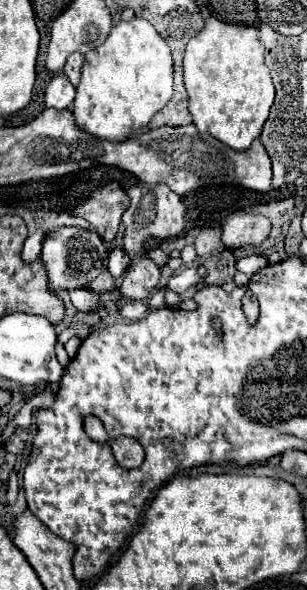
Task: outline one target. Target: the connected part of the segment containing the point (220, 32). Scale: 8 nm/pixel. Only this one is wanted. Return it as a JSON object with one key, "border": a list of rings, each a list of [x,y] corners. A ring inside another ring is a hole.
{"border":[[[215,16],[205,20],[201,32],[185,48],[183,70],[193,124],[233,150],[247,150],[259,138],[275,100],[275,86],[263,62],[263,52],[259,28],[227,24]]]}

